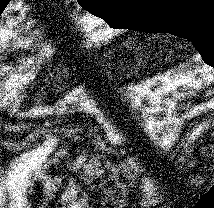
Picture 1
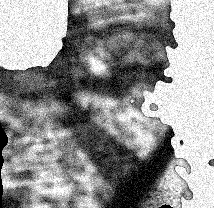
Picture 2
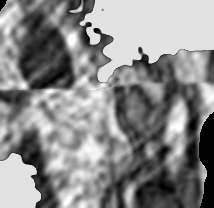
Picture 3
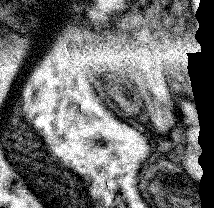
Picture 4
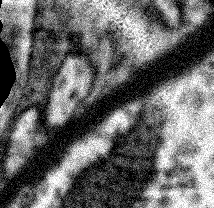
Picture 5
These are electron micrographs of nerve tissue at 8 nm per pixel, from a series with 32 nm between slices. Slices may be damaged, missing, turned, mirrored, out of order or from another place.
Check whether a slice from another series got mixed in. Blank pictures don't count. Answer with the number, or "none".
none

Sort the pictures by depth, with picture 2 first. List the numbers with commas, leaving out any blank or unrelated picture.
2, 4, 5, 1, 3

